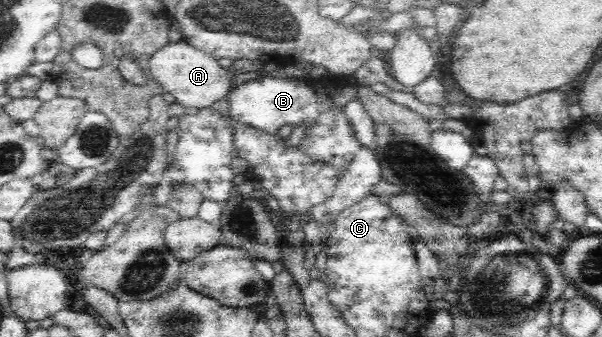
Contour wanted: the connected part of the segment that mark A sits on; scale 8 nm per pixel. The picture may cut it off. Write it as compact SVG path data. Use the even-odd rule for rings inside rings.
M173 41L167 47L160 48L150 59L149 73L165 93L174 96L175 103L199 110L212 108L214 103L226 98L238 85L237 77L228 68L225 69L214 57L185 41Z

